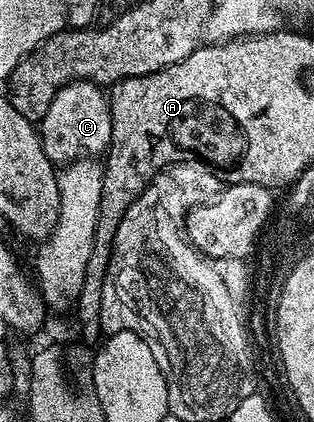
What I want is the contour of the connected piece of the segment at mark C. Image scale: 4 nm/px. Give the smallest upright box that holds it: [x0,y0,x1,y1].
[38,81,112,165]

